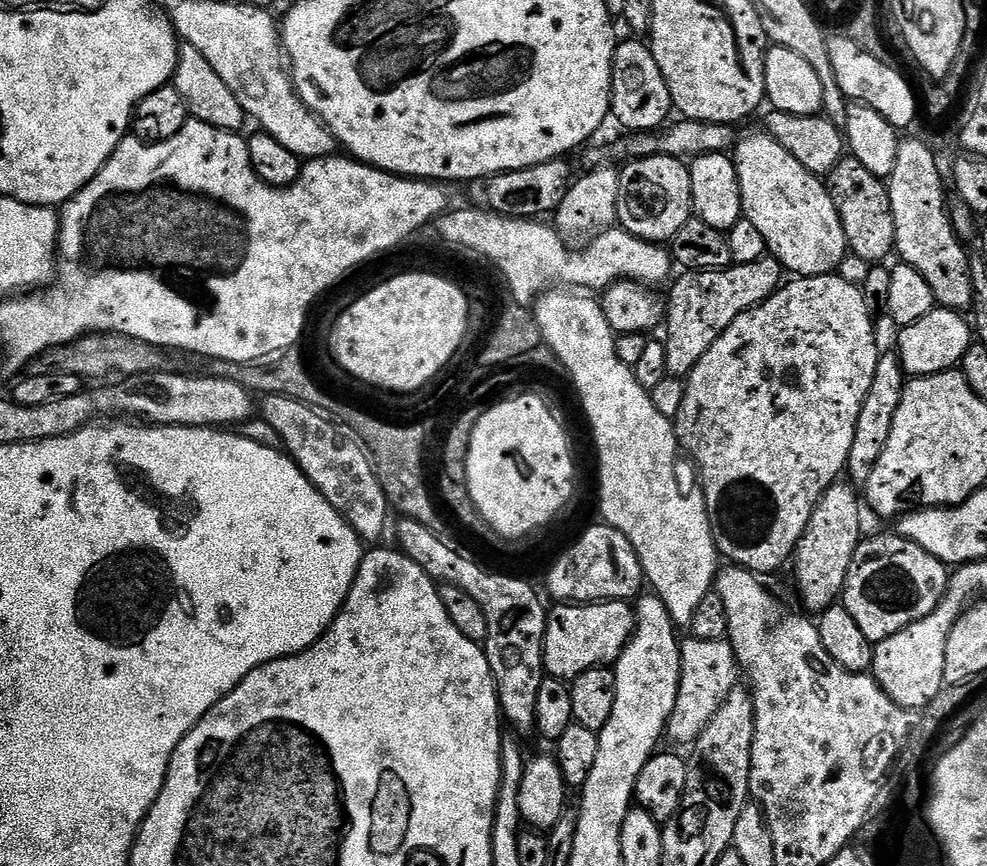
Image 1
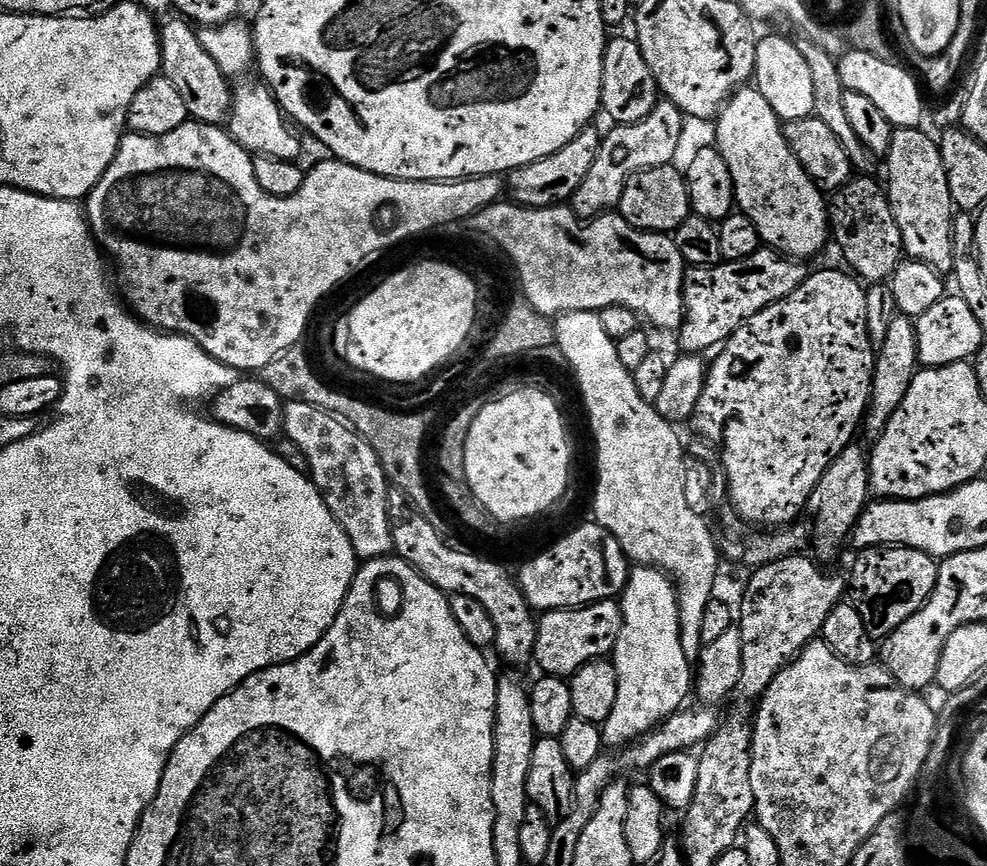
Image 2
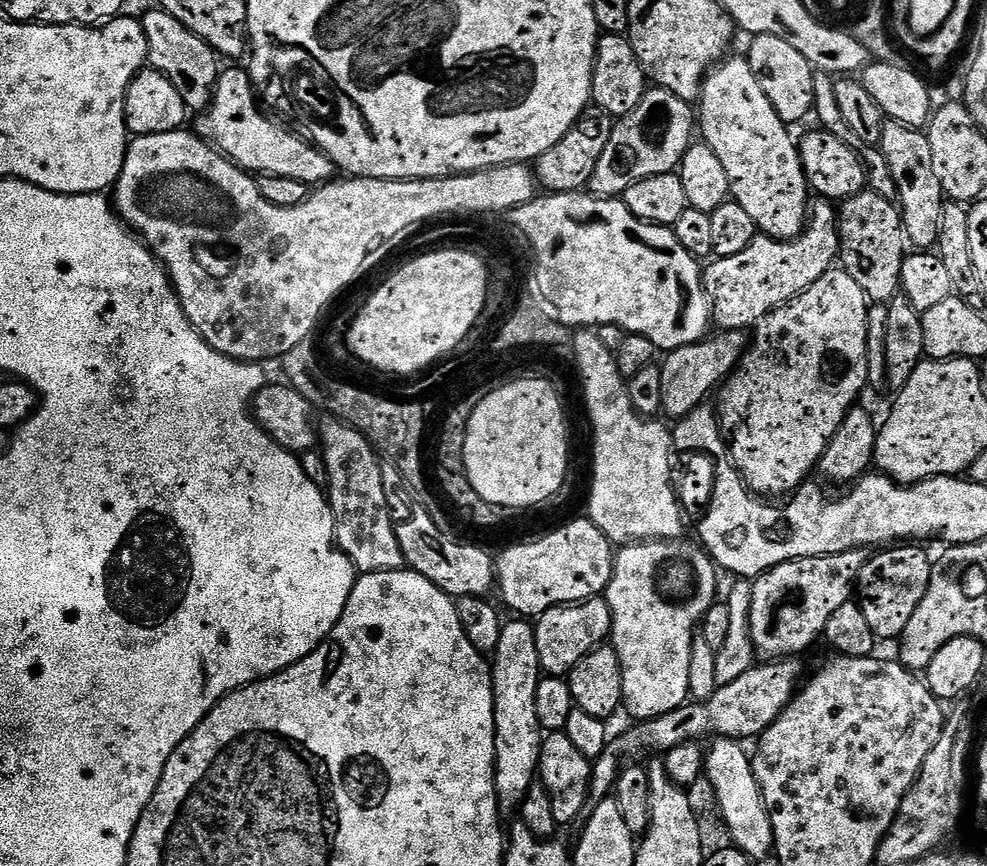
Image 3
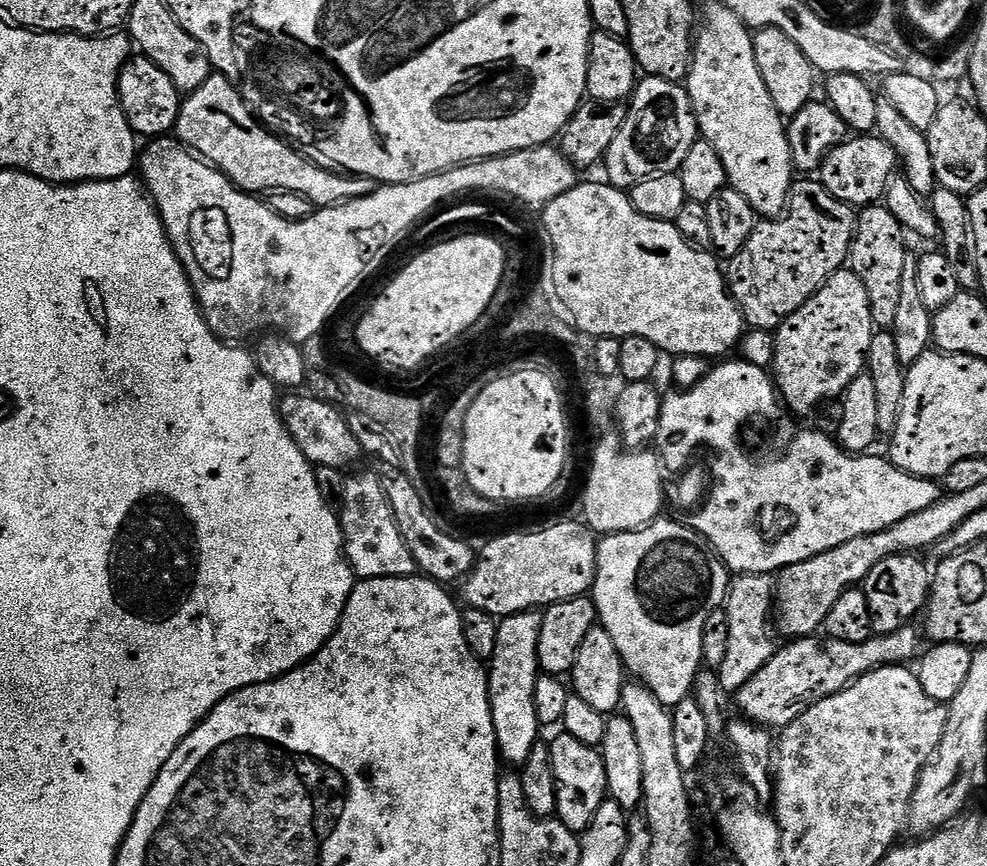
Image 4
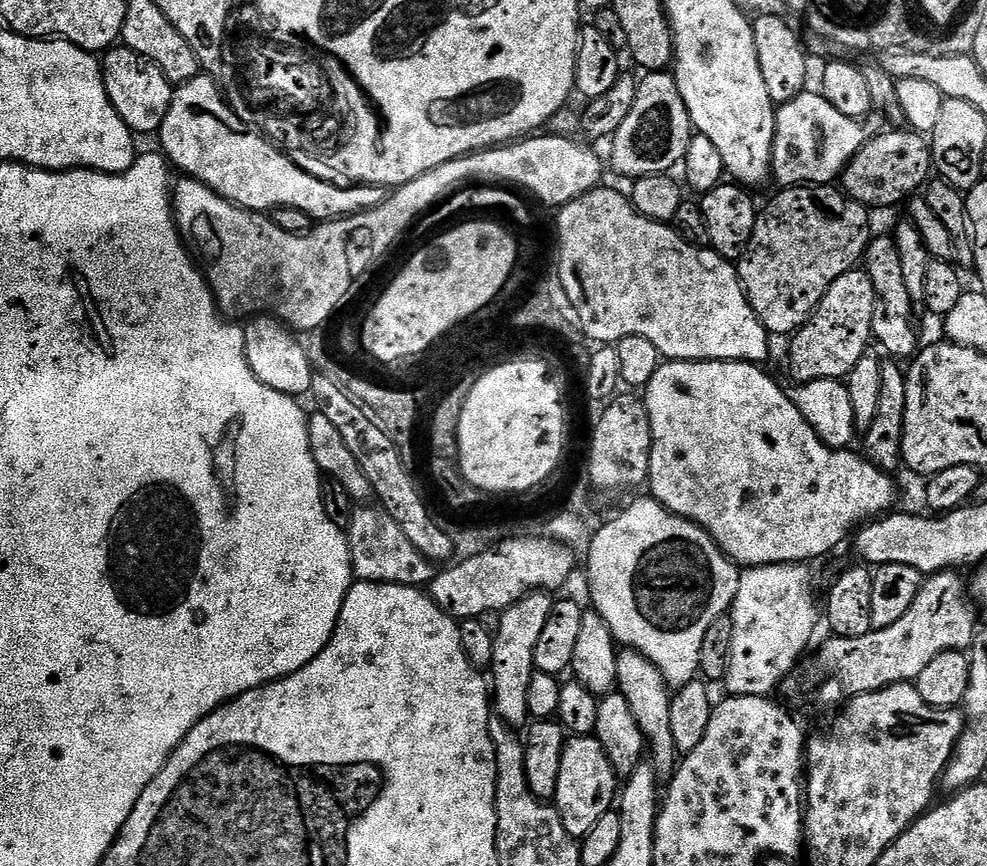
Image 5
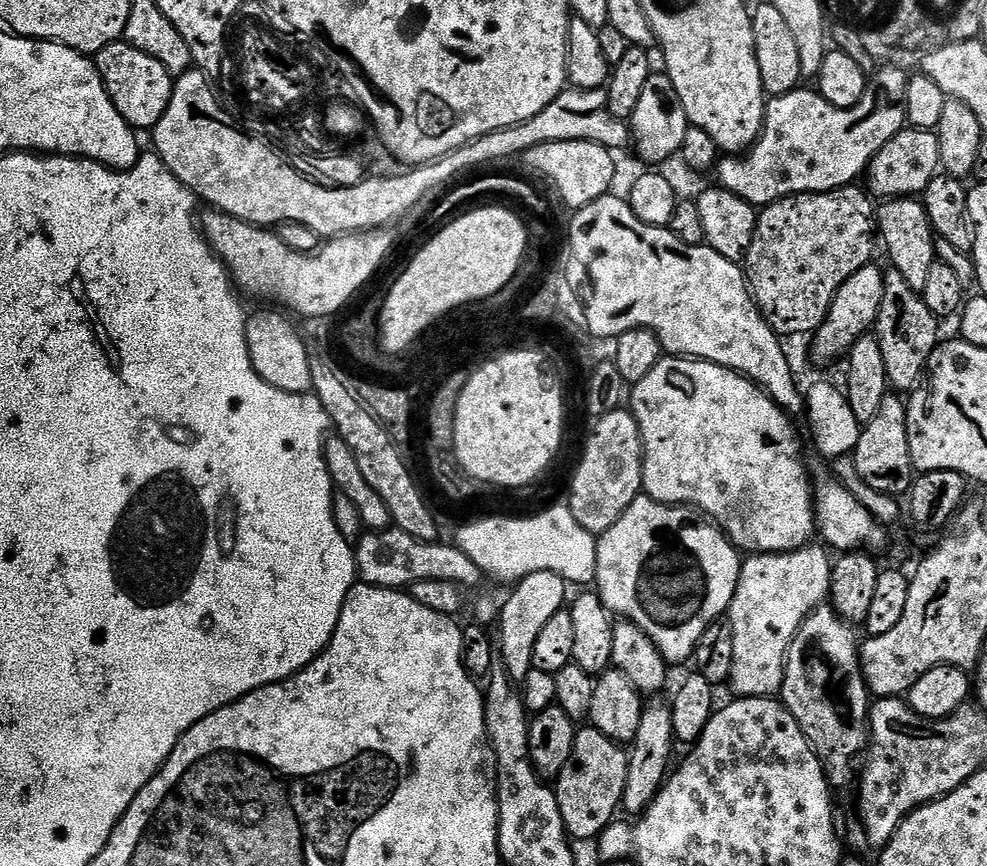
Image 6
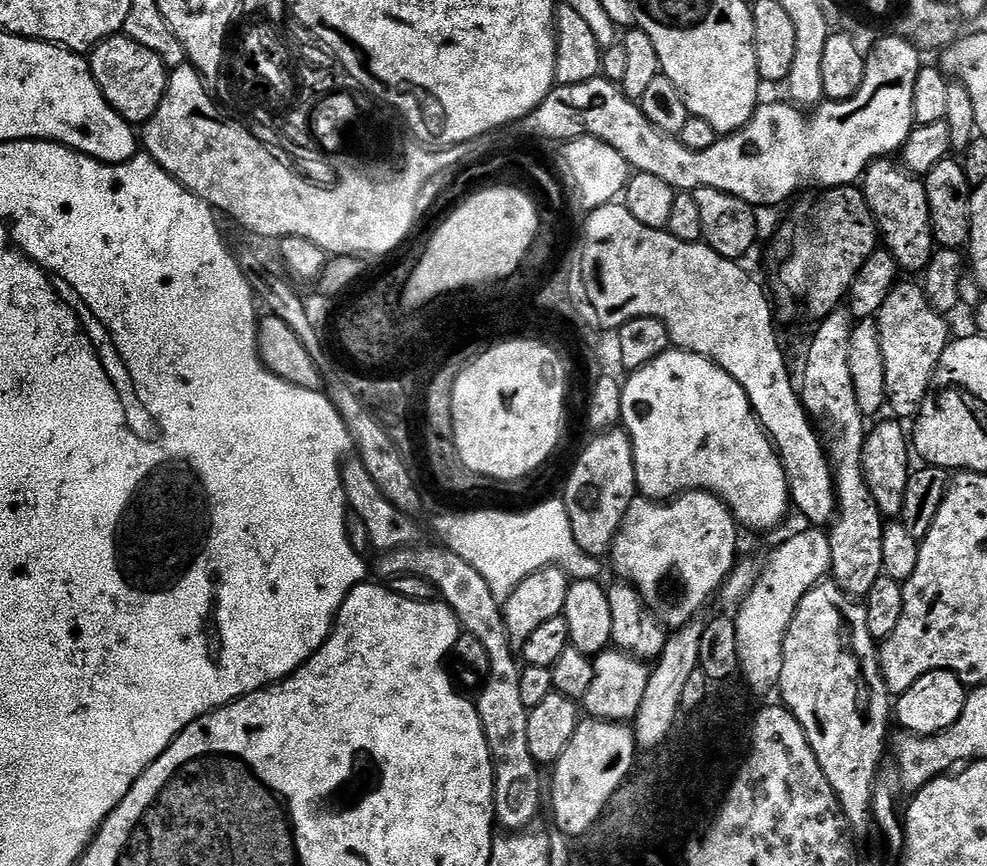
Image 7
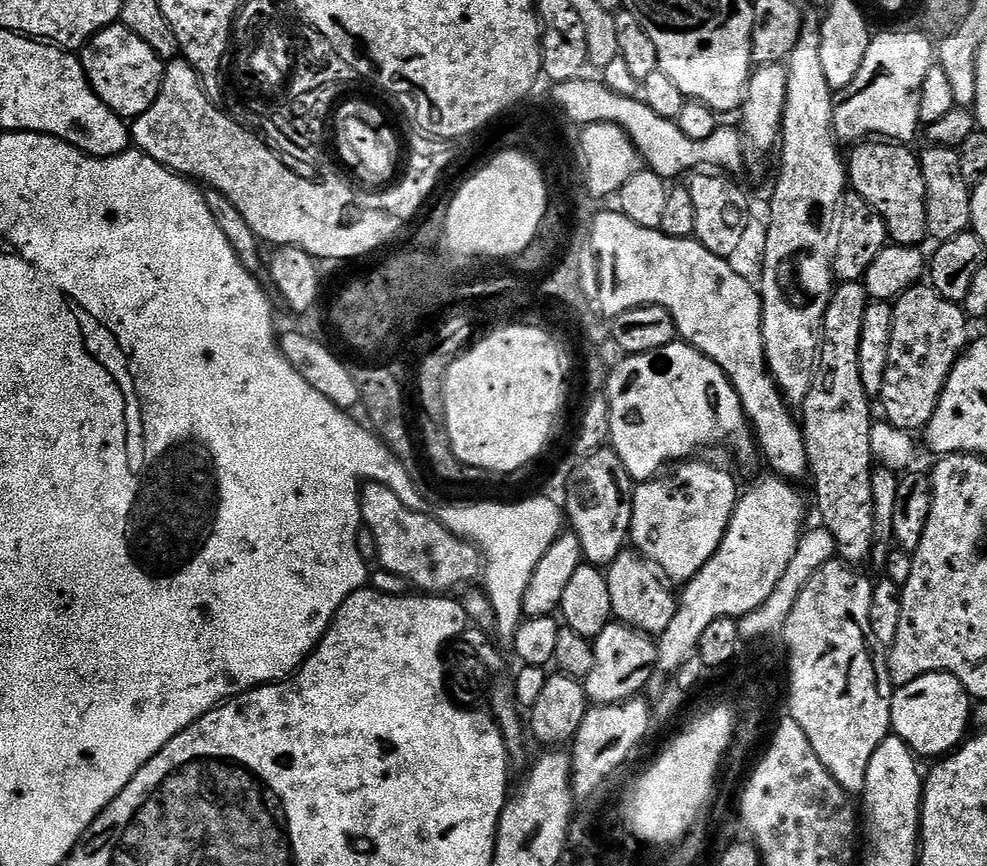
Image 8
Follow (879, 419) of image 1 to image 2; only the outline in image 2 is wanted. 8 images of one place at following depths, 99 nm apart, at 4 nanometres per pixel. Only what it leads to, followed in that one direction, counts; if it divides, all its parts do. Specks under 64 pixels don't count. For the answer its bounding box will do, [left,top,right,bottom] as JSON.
[862,314,922,441]

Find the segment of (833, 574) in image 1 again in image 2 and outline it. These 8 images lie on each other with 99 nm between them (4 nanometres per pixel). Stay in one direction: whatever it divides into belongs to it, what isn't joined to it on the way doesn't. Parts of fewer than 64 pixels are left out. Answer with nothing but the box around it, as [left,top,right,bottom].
[807,443,870,561]

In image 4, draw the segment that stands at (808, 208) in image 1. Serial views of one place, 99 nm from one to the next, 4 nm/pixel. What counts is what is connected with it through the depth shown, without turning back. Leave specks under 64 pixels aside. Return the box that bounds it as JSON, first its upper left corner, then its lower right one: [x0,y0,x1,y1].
[686,2,794,218]

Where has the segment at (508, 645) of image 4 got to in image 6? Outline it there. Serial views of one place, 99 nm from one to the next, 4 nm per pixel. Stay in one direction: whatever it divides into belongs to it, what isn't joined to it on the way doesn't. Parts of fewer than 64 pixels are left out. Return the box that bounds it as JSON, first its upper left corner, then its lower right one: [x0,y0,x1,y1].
[498,572,570,682]

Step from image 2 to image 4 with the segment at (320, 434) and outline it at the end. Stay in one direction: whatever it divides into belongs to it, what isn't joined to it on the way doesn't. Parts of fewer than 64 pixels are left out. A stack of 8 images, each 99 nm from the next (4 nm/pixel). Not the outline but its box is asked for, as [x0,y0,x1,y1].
[338,470,417,580]

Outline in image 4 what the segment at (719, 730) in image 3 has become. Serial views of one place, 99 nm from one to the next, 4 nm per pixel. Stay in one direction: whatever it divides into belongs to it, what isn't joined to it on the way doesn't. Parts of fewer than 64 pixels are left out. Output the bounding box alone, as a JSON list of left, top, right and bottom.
[734,626,921,730]

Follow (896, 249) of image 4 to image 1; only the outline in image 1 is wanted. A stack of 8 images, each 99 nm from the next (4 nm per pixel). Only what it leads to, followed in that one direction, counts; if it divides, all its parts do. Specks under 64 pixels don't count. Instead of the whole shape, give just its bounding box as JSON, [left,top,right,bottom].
[826,154,896,266]

